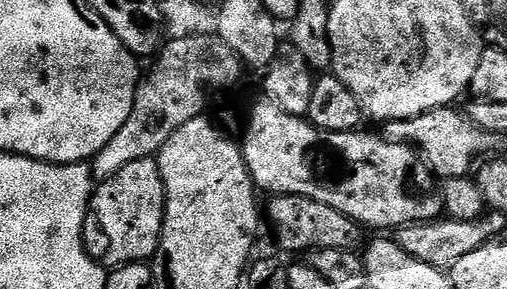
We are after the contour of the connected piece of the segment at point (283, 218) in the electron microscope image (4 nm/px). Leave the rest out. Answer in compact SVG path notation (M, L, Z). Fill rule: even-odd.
M275 195L268 200L269 202L269 219L267 215L267 223L277 230L277 235L281 238L281 243L289 251L305 251L304 253L312 253L316 250L322 251L323 249L343 249L344 251L356 248L357 242L361 239L361 234L363 234L363 228L360 223L357 223L351 217L347 217L343 213L339 213L339 209L331 209L331 205L323 205L323 201L315 201L311 197L299 197L298 195Z

